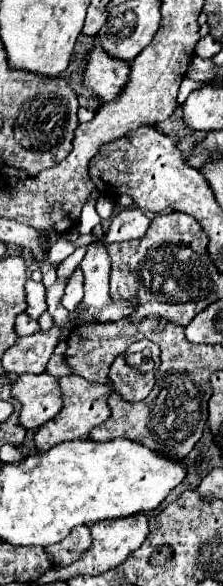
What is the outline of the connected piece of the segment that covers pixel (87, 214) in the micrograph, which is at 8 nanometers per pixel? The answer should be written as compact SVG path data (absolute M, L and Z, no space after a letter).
M95 191L95 193L91 195L91 199L85 203L85 207L83 207L83 211L81 211L81 217L79 217L79 223L77 223L77 229L79 229L81 235L91 233L91 229L93 229L97 223L101 223L99 215L97 215L97 211L95 211L97 197L99 197L99 191Z

